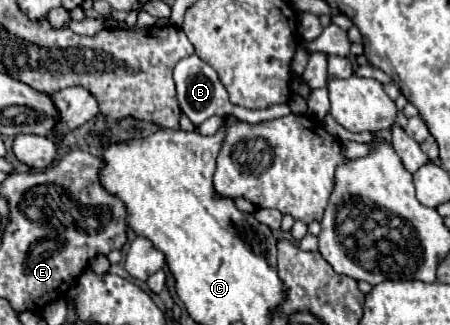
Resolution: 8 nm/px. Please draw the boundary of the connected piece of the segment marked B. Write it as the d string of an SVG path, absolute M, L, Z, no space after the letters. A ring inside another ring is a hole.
M191 54L191 56L183 58L183 60L179 60L179 64L175 66L173 78L175 78L175 86L177 86L179 106L195 126L199 126L203 120L207 120L207 118L211 118L215 114L239 114L239 110L235 106L231 106L227 90L223 88L215 68L211 68L199 56Z

